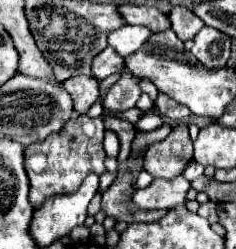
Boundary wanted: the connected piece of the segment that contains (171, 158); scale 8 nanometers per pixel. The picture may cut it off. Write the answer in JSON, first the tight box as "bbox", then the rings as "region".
{"bbox":[144,122,192,178],"region":[[[184,122],[176,124],[170,136],[162,142],[150,144],[144,152],[144,170],[154,178],[174,178],[192,162],[192,140]]]}

